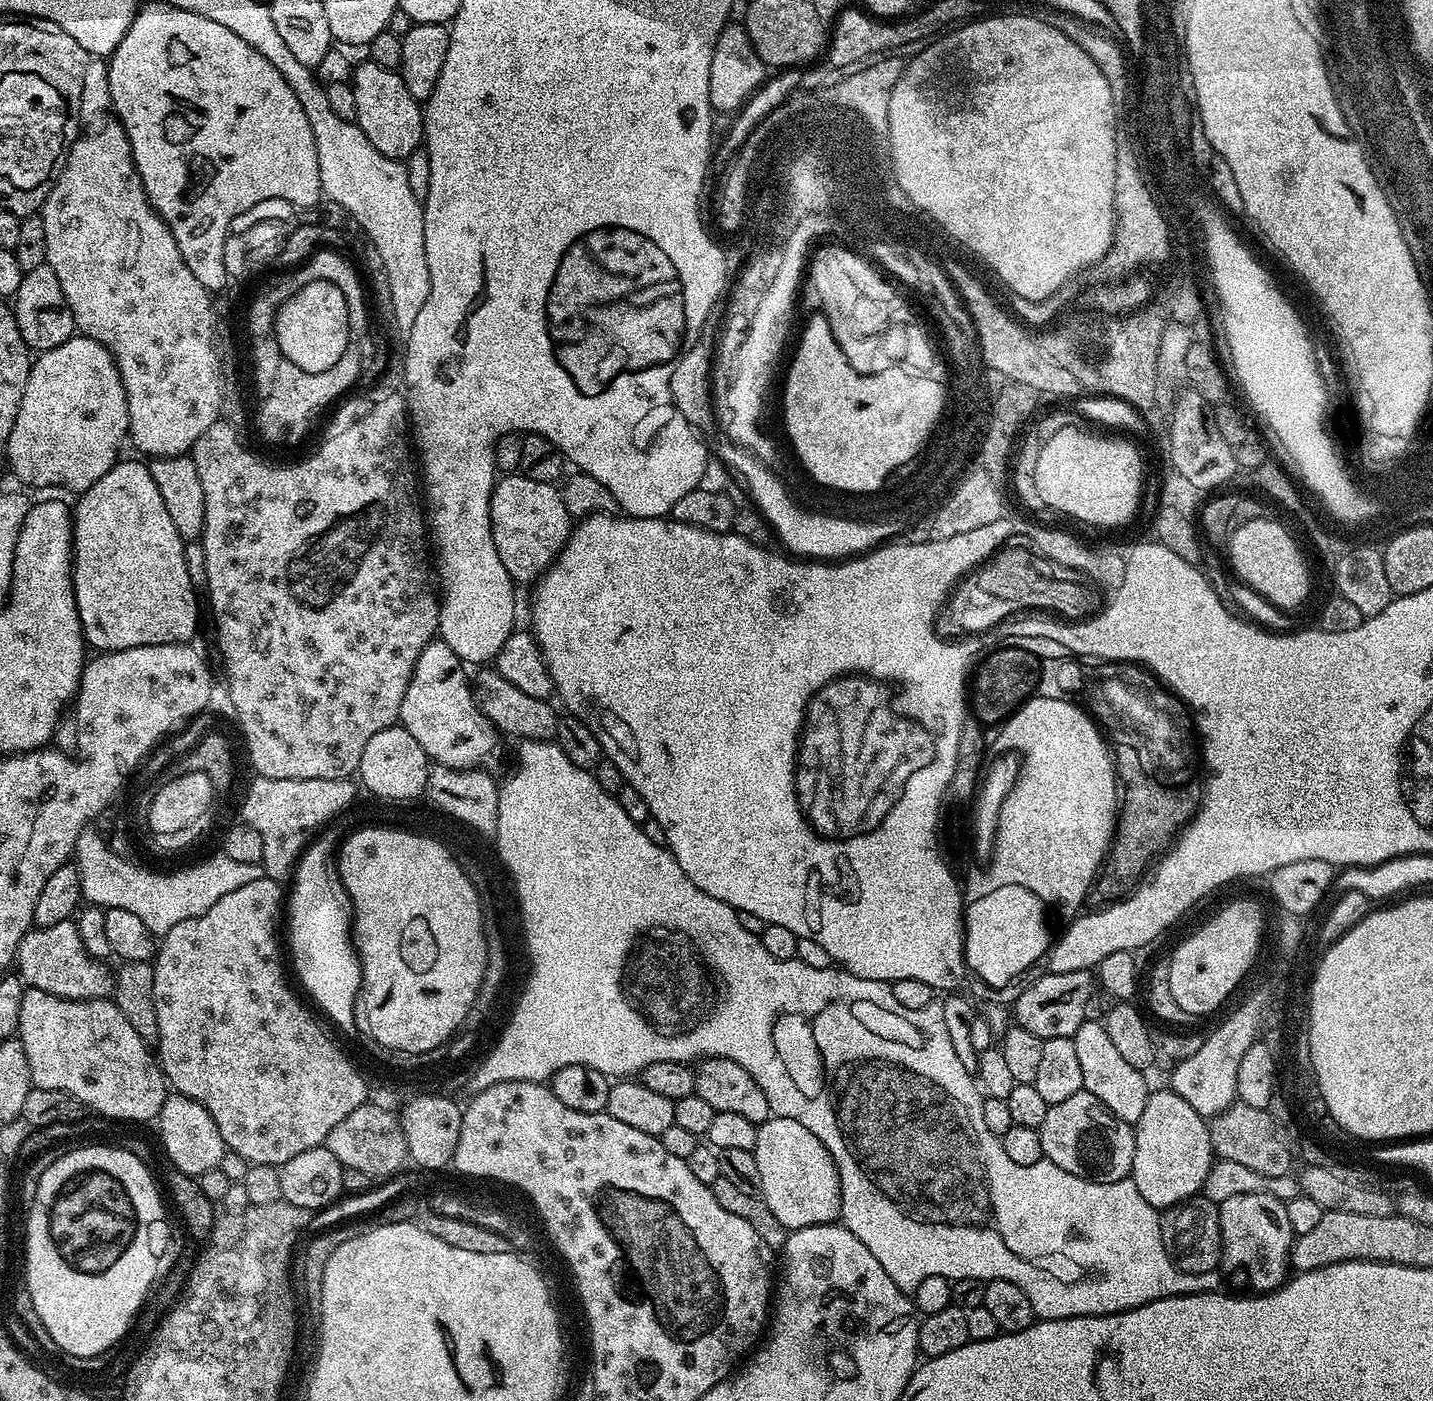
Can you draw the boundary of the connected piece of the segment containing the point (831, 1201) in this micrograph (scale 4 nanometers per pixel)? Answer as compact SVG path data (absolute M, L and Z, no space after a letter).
M772 1116L759 1125L756 1130L756 1161L758 1162L758 1171L762 1174L762 1186L760 1187L760 1196L766 1202L766 1206L770 1206L770 1210L774 1210L774 1218L778 1218L778 1222L782 1222L782 1226L789 1230L798 1228L809 1228L810 1226L818 1226L819 1224L830 1224L840 1220L840 1175L836 1169L834 1158L828 1153L828 1148L819 1138L810 1130L806 1130L806 1126L802 1126L802 1122L794 1122L794 1118L786 1118L785 1116Z

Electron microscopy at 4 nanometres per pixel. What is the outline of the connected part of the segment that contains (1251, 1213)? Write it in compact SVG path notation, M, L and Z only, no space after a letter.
M1269 1192L1234 1194L1219 1204L1220 1266L1219 1271L1244 1290L1249 1284L1256 1294L1275 1292L1290 1276L1293 1235L1290 1218L1286 1218L1285 1201Z

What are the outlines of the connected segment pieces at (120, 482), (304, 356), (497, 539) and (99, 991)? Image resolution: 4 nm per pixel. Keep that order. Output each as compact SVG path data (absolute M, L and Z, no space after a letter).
M121 459L77 500L72 522L72 585L85 641L105 652L191 641L196 632L198 592L186 574L186 542L170 519L147 463Z
M330 281L310 282L288 297L276 310L276 337L285 360L307 372L330 370L350 342L348 307L342 290Z
M521 474L497 479L491 493L492 533L498 558L517 585L531 585L540 579L560 555L570 535L570 517L561 493L552 484L531 481Z
M72 920L45 928L33 927L22 938L14 964L17 969L20 967L18 975L27 987L46 990L46 994L67 1000L98 1000L107 997L114 988L113 973L88 954Z

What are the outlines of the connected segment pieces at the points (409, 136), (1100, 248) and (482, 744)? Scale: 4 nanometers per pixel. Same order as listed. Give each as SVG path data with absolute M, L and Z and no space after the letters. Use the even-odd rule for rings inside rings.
M365 59L363 63L355 65L350 81L354 102L358 106L354 122L362 134L366 134L370 146L374 146L378 154L386 154L386 158L403 162L414 149L421 147L424 138L421 101L406 90L406 82L402 82L399 71L386 70L370 59Z
M1001 14L999 16L990 16L987 20L973 20L965 22L959 26L953 27L947 34L925 43L919 49L920 53L911 61L910 59L904 65L904 73L898 78L898 86L894 86L894 94L890 94L890 122L888 123L888 133L892 135L892 147L898 149L898 162L900 164L900 176L912 186L914 198L922 203L932 215L939 217L939 220L946 222L949 229L954 230L955 234L961 239L969 239L973 246L978 246L979 252L984 252L988 260L996 263L999 269L995 279L1001 285L1010 284L1020 287L1025 294L1043 294L1043 292L1052 292L1055 284L1066 282L1073 279L1083 268L1088 268L1091 264L1099 265L1104 259L1104 244L1107 232L1112 232L1112 117L1118 114L1118 103L1111 96L1110 85L1106 80L1102 70L1098 68L1090 54L1082 46L1074 43L1062 30L1054 26L1046 26L1046 22L1038 22L1030 14L1024 16L1012 16L1013 14ZM1093 208L1100 208L1100 216Z
M431 640L414 666L410 686L406 686L399 723L414 734L429 761L446 768L484 770L499 758L502 736L480 711L470 676L463 670L458 654L444 640Z

